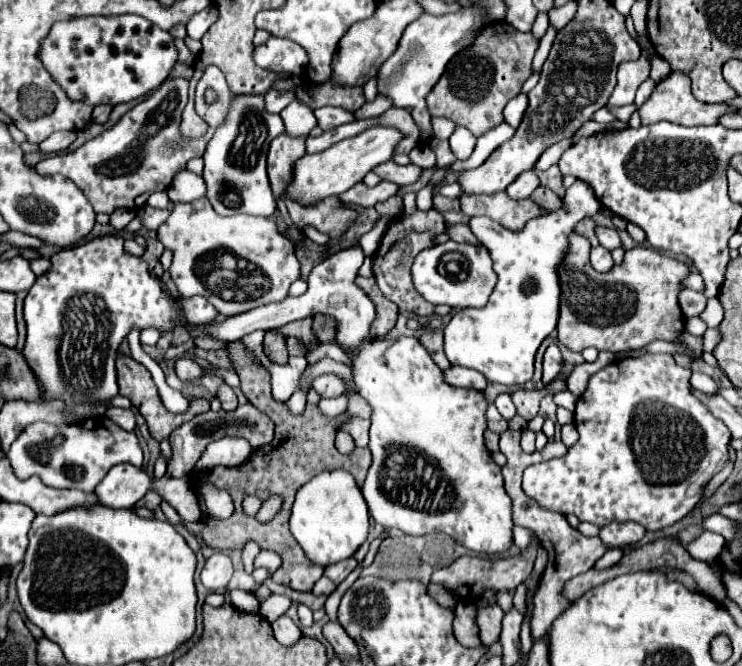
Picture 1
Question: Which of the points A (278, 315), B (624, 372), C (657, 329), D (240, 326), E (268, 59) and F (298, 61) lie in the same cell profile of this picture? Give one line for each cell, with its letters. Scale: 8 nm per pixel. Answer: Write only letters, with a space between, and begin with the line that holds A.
A D
B
C
E F

